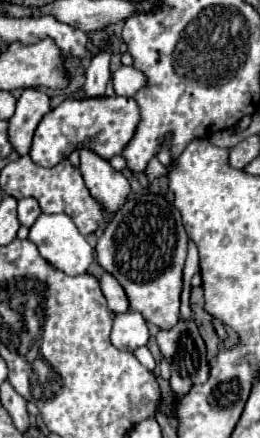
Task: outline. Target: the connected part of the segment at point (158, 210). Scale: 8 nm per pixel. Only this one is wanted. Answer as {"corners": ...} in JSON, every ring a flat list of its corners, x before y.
{"corners":[[146,193,136,201,126,201,122,209,118,209,116,217,108,223,104,235,98,239,96,255,102,269,108,271,112,277,116,277,118,283,124,287,130,301,130,311,142,313,146,321,152,321,160,329,170,329,180,319,178,309,180,309,182,267,186,259,186,245,188,245,188,235,184,231,178,209,170,201,166,201,166,197,156,193]]}

